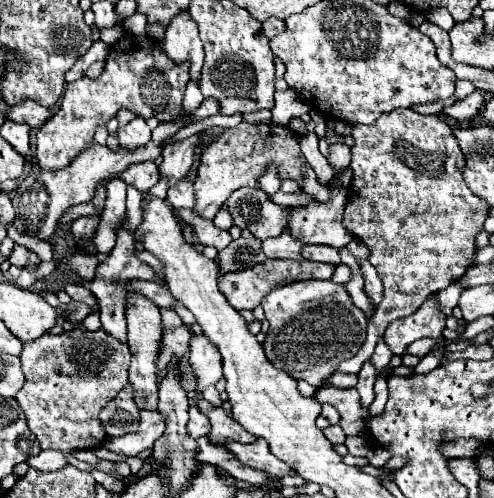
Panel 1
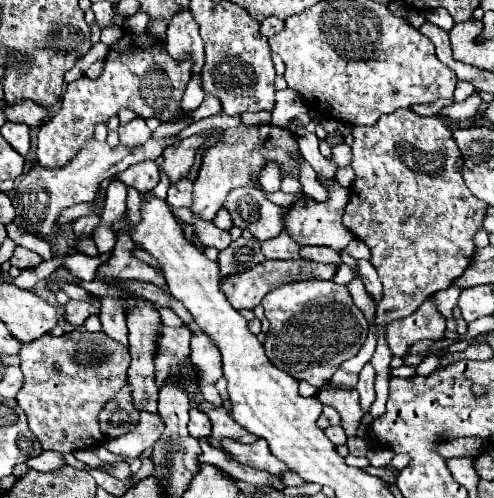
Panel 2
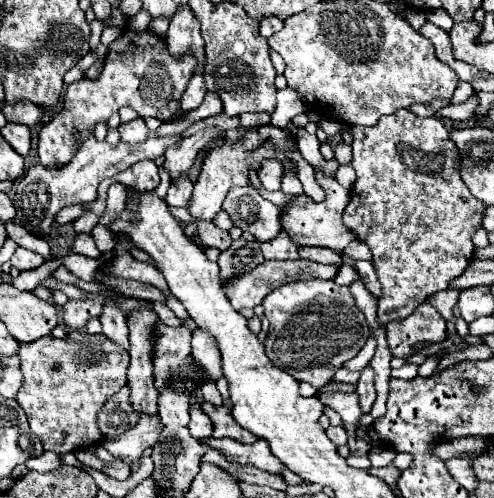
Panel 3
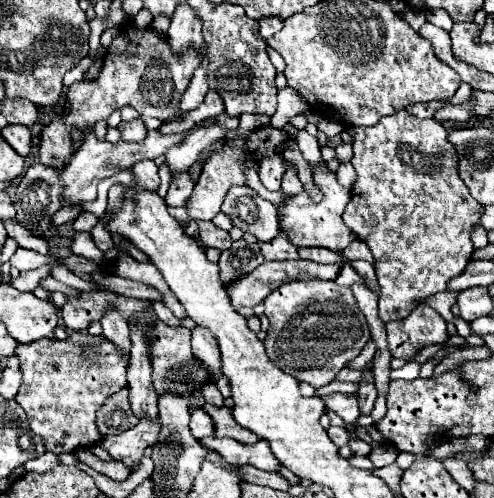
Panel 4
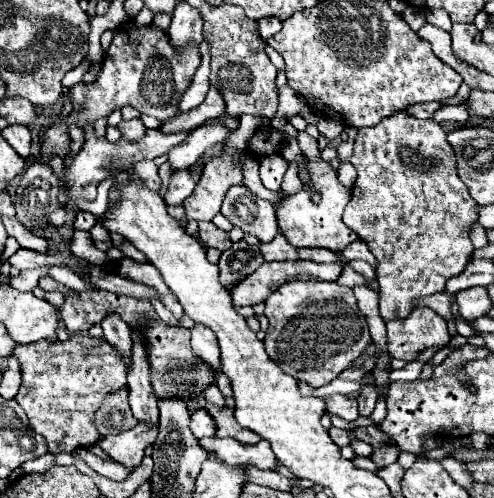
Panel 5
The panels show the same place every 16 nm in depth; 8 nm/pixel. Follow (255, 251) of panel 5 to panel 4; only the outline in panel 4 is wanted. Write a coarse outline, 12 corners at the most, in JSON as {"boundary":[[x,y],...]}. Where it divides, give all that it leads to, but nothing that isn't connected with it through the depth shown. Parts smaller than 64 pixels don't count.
{"boundary":[[244,238],[220,254],[220,280],[252,272],[262,262],[258,242]]}

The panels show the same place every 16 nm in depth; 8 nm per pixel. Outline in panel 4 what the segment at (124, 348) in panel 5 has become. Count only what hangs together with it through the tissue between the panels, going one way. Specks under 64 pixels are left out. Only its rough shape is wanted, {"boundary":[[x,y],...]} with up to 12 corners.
{"boundary":[[106,308],[102,334],[128,352],[130,330],[120,312]]}

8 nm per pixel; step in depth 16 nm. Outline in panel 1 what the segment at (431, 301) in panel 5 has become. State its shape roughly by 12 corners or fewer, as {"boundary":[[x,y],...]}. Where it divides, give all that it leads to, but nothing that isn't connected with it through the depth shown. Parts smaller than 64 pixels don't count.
{"boundary":[[450,284],[436,294],[440,308],[452,316],[464,286]]}

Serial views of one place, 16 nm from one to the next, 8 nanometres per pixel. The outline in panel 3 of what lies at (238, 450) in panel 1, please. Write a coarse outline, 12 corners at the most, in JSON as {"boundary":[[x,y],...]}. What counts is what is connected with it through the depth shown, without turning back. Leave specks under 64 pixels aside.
{"boundary":[[206,438],[228,460],[282,474],[266,440],[240,444]]}

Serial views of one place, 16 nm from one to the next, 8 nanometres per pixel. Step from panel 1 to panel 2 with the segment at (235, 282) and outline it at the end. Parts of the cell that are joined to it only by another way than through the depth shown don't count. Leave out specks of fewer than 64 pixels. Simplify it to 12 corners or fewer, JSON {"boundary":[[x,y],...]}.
{"boundary":[[266,260],[220,278],[234,310],[254,310],[282,284],[330,280],[334,264]]}

